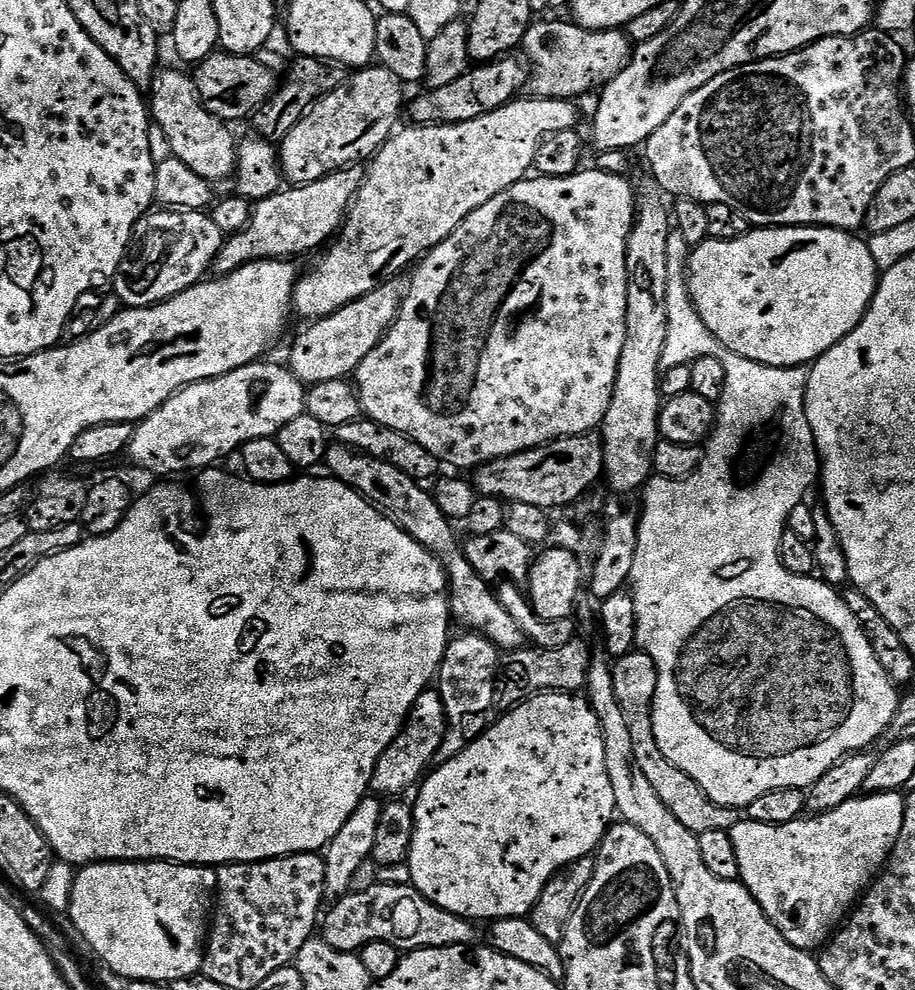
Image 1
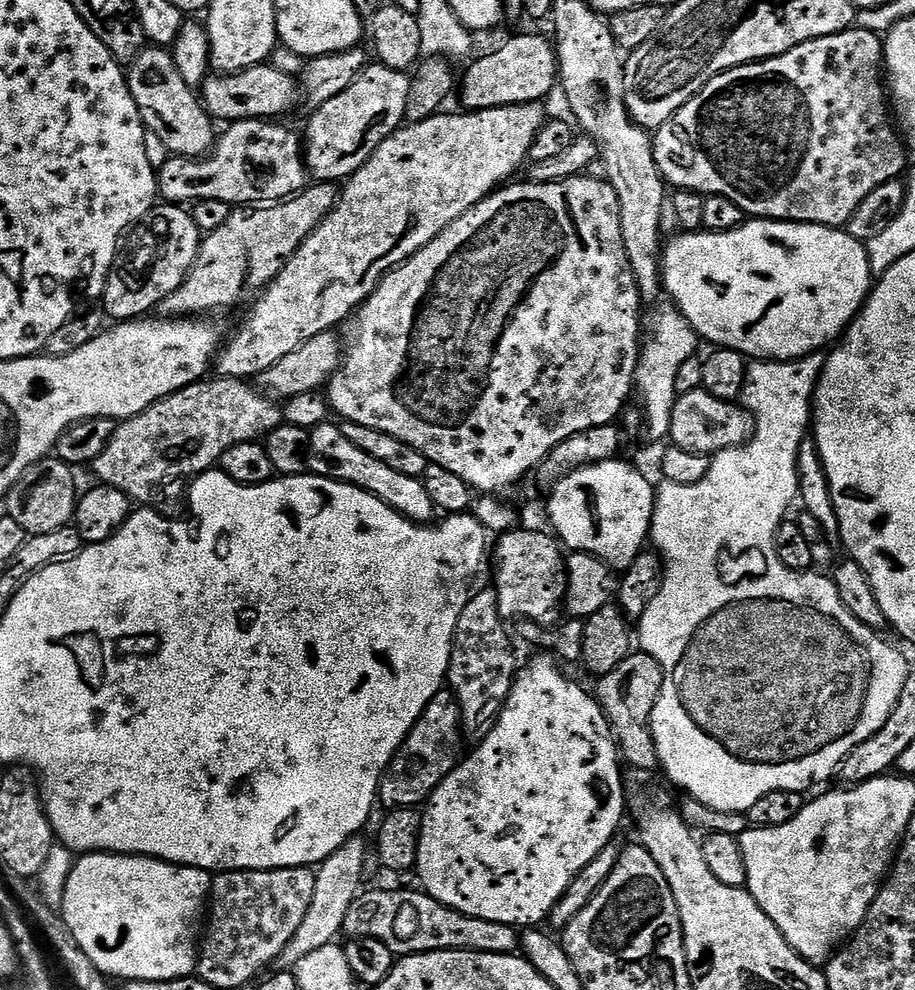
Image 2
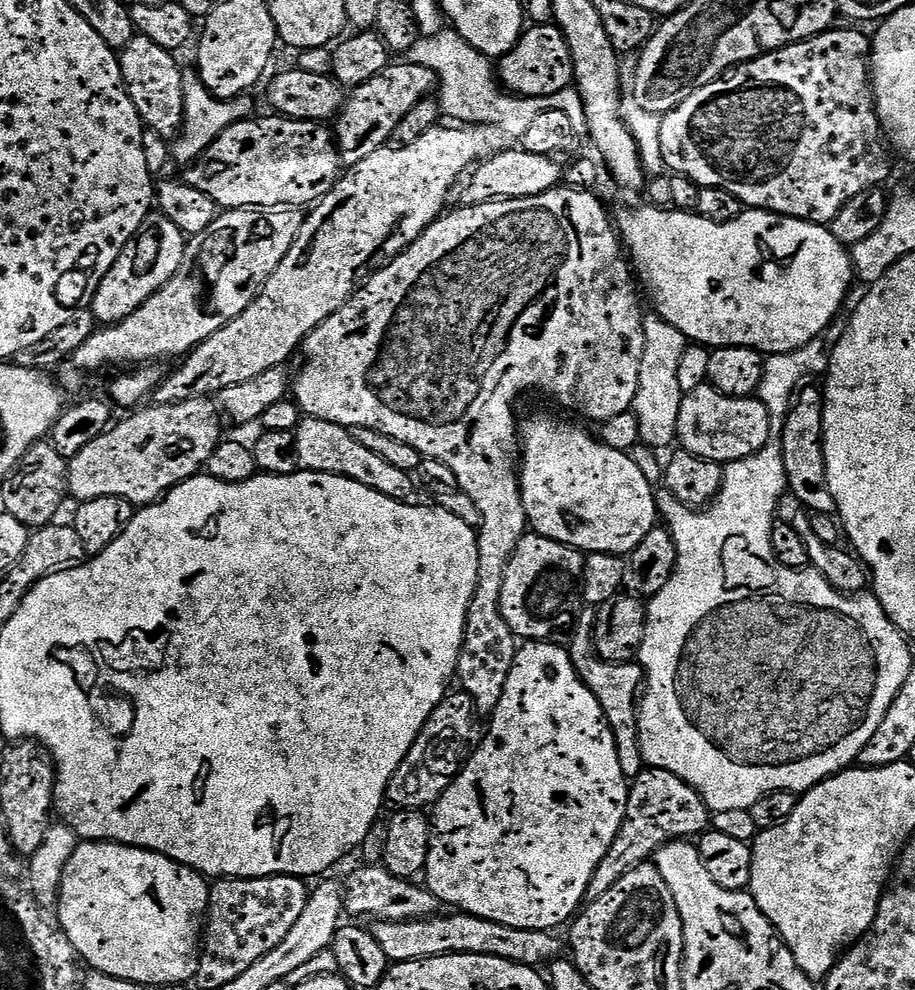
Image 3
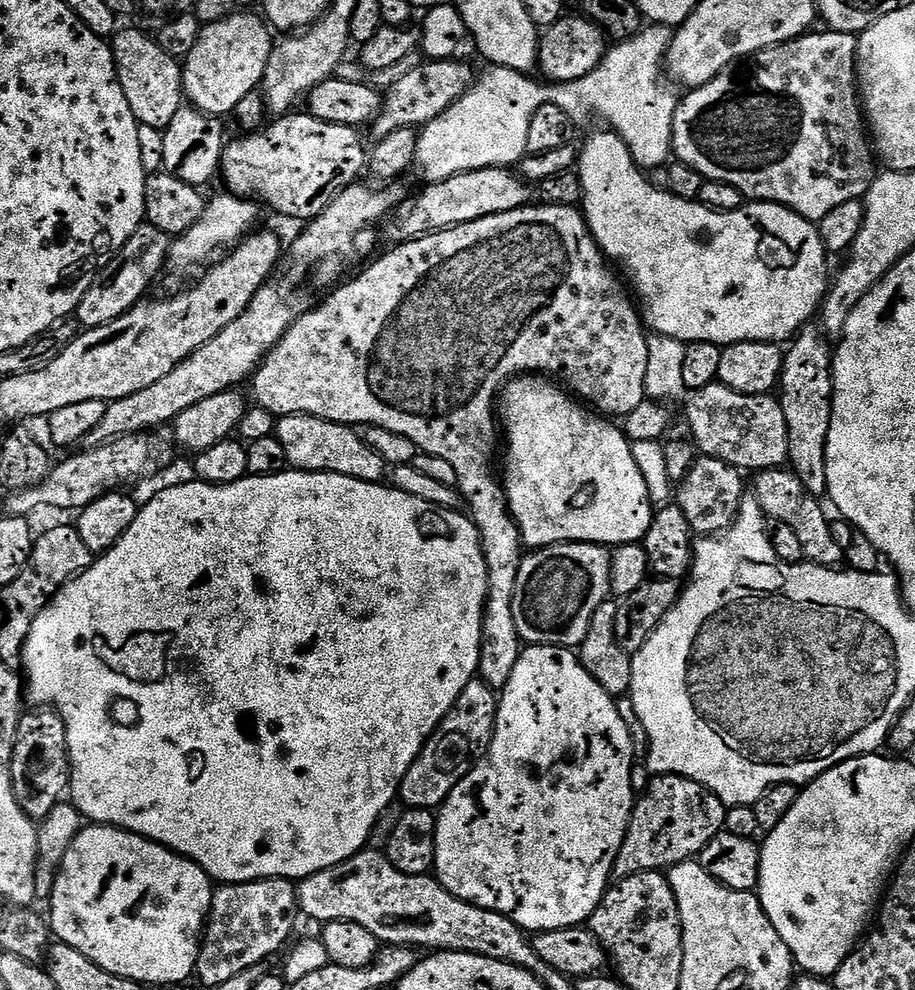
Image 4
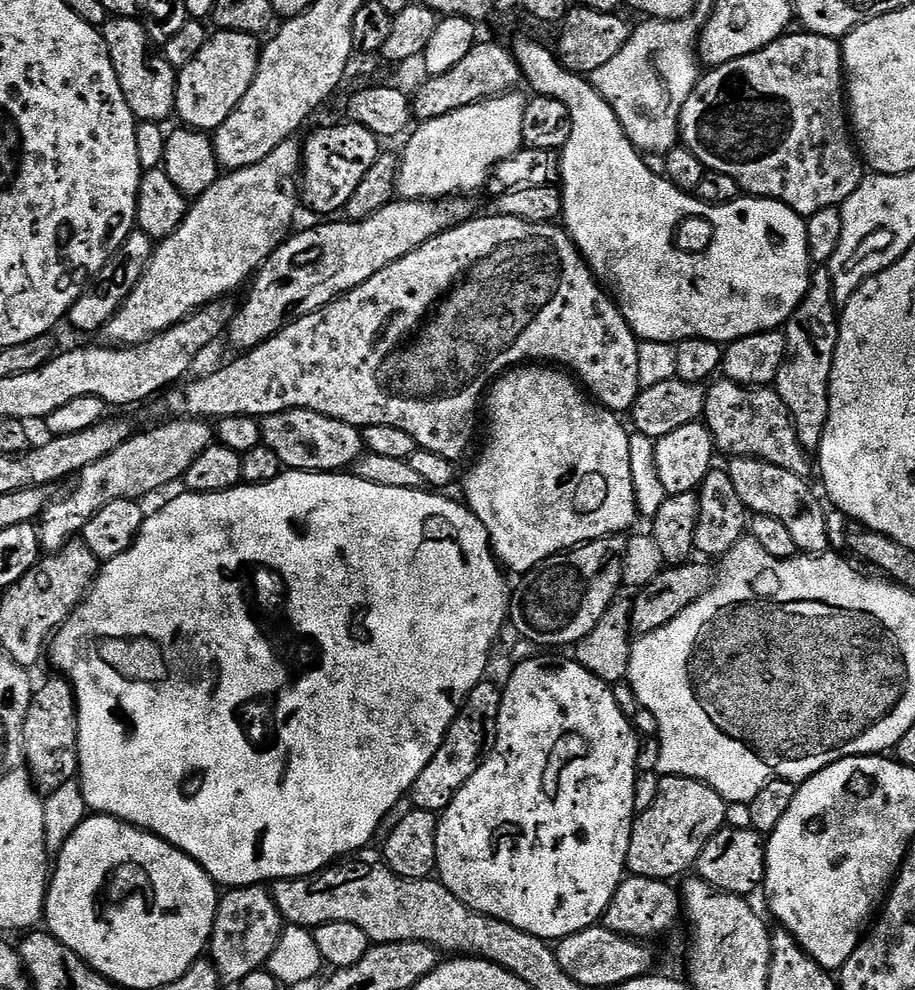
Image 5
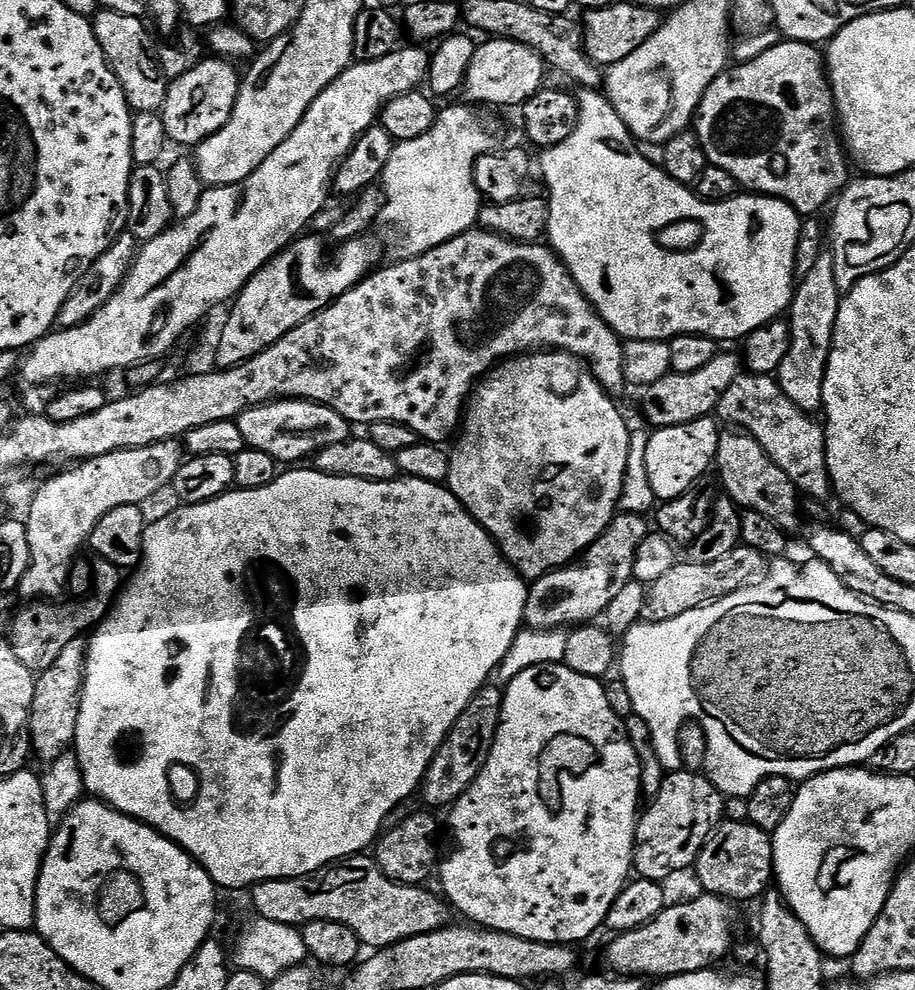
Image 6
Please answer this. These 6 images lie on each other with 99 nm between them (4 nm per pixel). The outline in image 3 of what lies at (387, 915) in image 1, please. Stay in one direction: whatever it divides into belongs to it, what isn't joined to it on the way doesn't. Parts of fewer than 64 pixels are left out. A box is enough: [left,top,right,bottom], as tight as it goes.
[370,910,566,969]

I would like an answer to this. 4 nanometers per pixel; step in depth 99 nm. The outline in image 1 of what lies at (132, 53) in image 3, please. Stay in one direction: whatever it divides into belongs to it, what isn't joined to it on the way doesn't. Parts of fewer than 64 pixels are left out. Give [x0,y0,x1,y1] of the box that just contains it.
[150,70,238,186]

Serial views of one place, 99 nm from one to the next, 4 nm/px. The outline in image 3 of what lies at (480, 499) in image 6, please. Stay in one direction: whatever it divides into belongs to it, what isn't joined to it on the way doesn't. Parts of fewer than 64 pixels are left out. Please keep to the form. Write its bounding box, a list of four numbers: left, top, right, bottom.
[520,416,657,557]

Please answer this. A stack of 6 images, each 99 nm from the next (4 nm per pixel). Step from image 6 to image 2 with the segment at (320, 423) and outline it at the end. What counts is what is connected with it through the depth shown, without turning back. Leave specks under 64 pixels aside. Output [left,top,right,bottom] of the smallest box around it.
[307,423,438,525]

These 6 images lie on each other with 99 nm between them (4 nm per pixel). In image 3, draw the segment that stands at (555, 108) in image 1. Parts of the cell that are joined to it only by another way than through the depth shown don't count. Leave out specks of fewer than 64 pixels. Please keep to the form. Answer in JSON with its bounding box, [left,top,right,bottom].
[154,127,498,404]

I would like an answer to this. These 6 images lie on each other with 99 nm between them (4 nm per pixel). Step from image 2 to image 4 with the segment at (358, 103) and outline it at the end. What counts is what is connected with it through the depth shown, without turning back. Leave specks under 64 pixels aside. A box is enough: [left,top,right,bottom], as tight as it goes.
[374,58,474,137]

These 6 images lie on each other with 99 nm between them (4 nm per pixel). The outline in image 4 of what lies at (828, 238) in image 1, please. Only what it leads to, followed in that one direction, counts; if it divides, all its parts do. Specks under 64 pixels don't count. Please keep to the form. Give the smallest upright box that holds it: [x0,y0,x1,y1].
[578,130,830,345]

